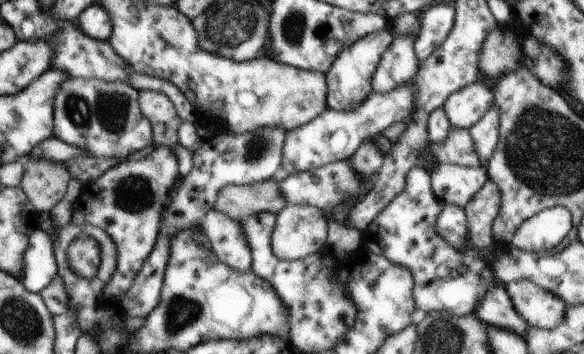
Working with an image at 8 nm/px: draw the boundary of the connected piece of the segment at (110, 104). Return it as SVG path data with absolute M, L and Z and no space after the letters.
M70 78L61 83L54 99L55 129L53 136L79 147L90 157L114 157L126 160L128 155L142 151L150 145L155 145L153 140L152 121L142 112L139 105L139 90L123 81L104 81L94 78Z

